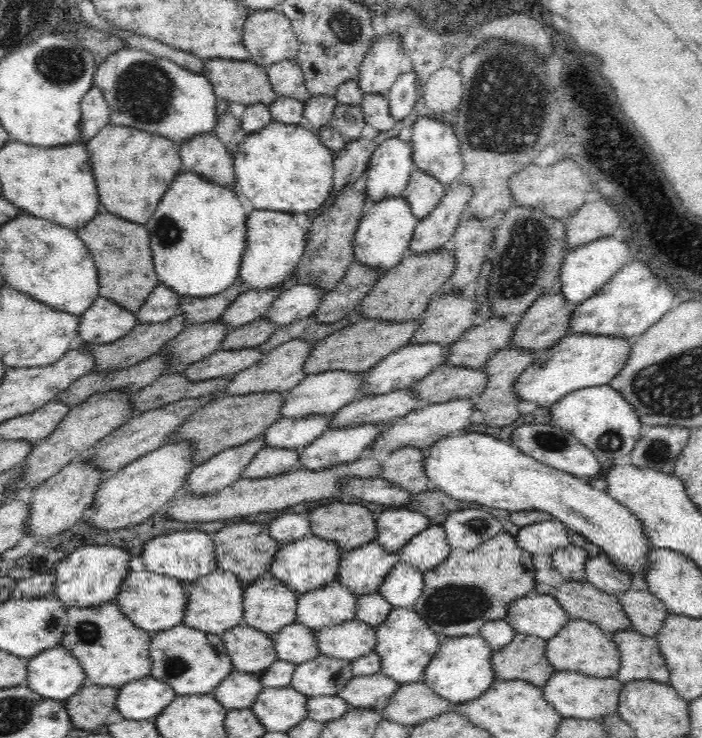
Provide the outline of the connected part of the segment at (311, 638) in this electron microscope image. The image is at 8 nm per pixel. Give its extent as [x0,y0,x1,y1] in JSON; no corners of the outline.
[271,623,320,664]

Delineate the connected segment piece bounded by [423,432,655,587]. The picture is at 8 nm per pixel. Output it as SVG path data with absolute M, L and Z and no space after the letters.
M477 432L457 433L440 438L430 448L424 448L424 472L434 489L446 493L455 501L475 502L492 508L514 511L544 511L553 518L561 520L570 531L576 531L586 540L600 547L610 559L623 571L630 573L635 586L644 587L643 578L648 573L647 554L654 546L648 544L641 520L634 516L624 505L614 501L602 490L595 490L587 479L576 477L562 470L552 469L516 449L509 441L497 440L495 437Z

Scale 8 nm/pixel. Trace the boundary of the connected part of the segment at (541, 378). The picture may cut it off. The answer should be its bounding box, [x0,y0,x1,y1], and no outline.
[514,333,633,407]

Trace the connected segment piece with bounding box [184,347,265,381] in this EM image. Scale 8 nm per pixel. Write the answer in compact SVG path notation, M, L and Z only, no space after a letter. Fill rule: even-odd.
M248 347L240 350L218 349L198 362L189 364L184 372L186 379L192 381L210 380L226 375L238 374L241 370L260 362L265 354L259 347Z

